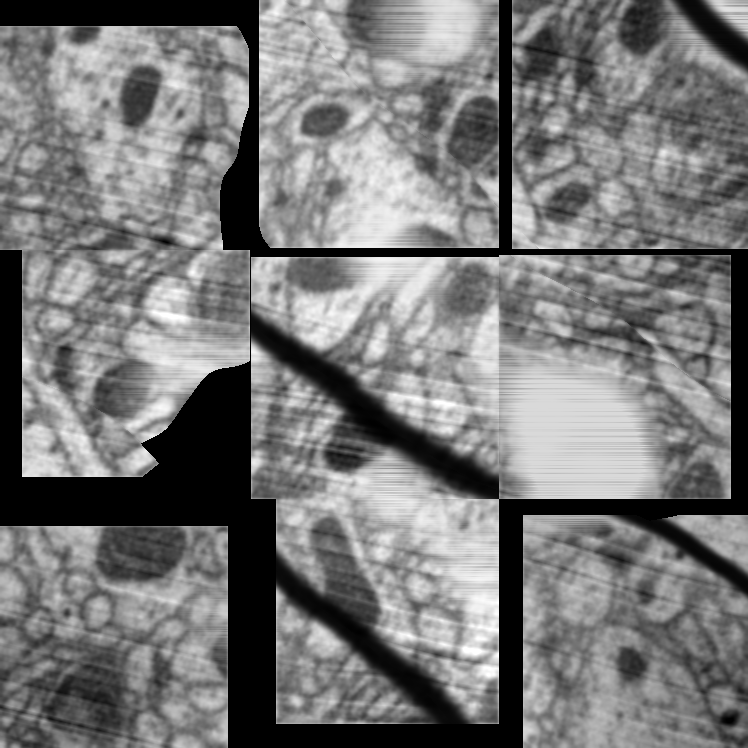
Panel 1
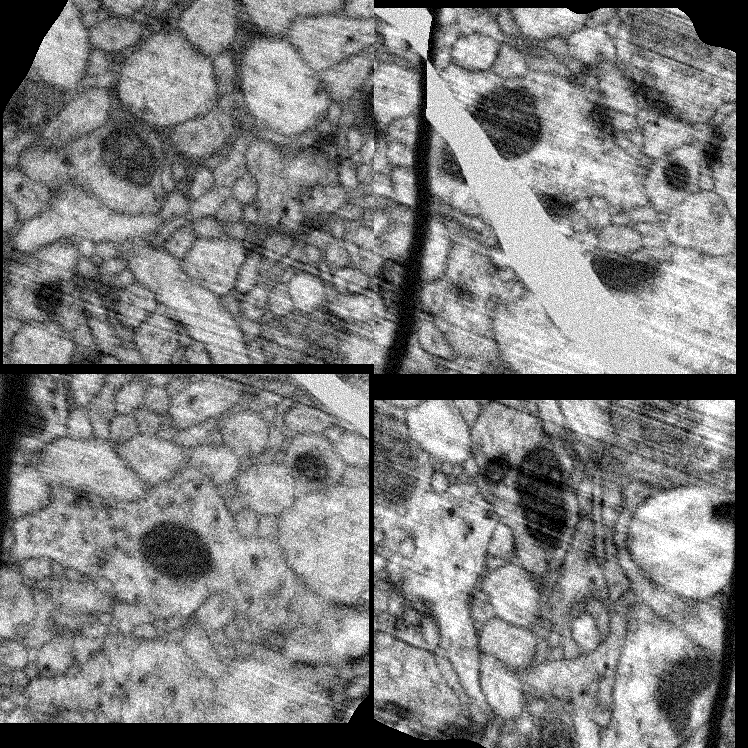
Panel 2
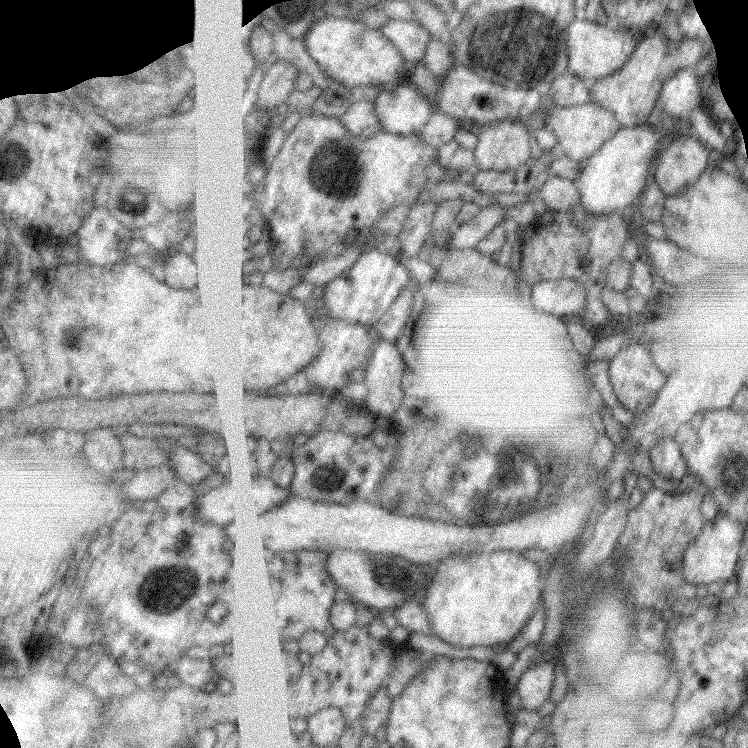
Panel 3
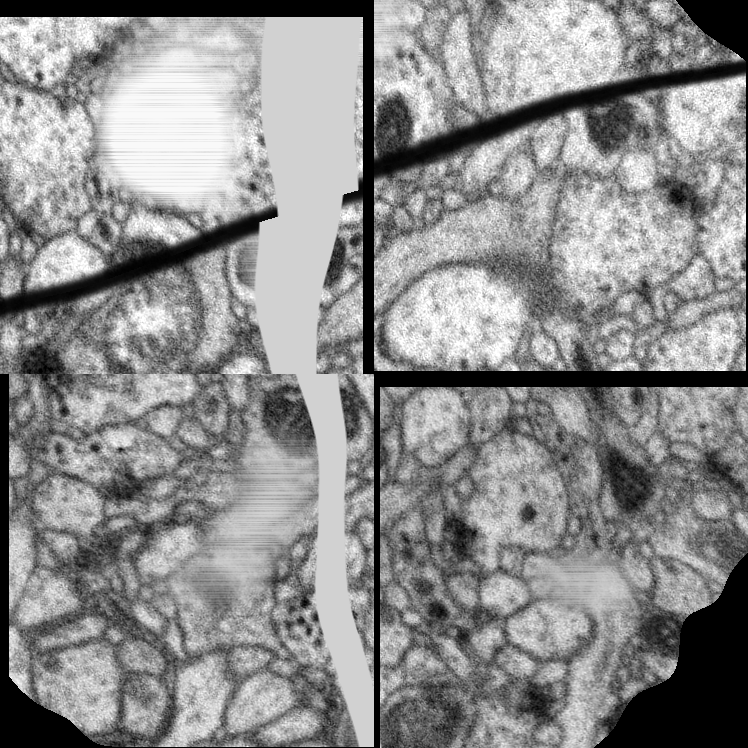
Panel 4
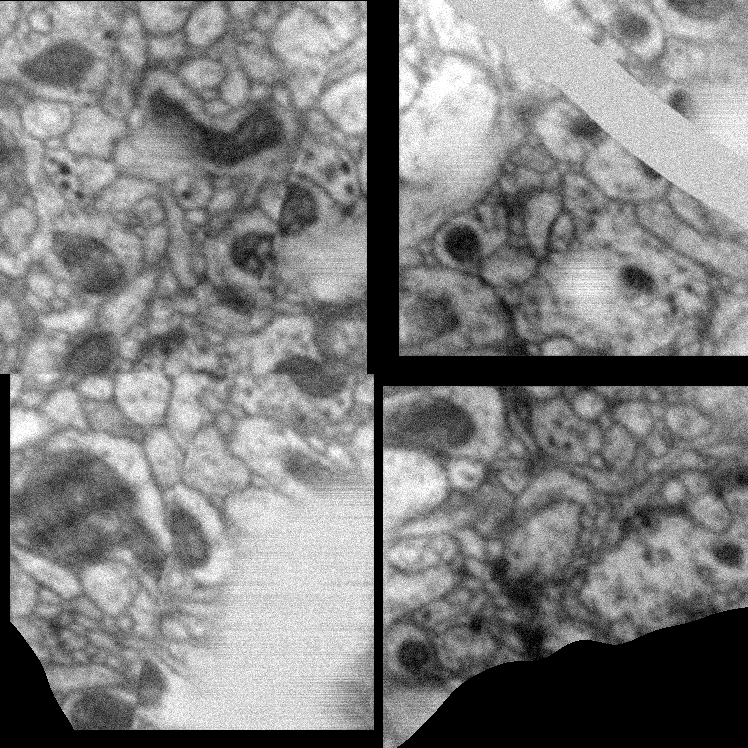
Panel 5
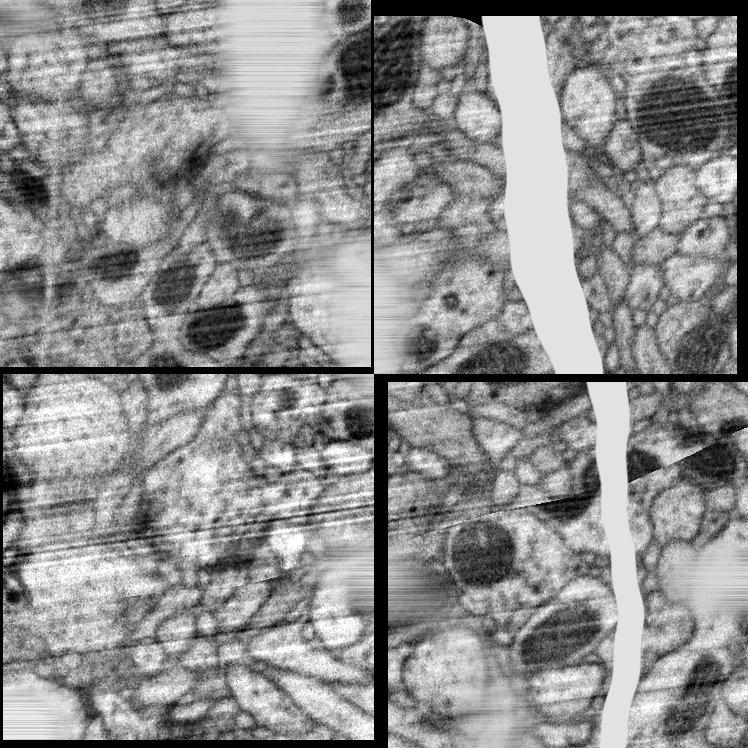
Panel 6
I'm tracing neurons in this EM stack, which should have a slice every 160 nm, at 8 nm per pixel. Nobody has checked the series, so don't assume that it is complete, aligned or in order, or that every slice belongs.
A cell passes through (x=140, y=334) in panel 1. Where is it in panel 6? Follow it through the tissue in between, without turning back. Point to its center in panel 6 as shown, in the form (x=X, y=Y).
(x=743, y=691)

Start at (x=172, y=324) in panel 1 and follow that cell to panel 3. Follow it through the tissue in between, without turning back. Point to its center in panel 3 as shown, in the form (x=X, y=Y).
(x=713, y=557)

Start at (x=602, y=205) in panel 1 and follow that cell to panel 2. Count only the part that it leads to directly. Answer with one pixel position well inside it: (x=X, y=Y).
(x=349, y=308)

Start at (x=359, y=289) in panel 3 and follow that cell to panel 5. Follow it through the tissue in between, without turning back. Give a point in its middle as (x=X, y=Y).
(x=353, y=104)

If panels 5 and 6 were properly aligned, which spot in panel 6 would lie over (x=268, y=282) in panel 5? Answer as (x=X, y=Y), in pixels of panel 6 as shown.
(x=540, y=435)

